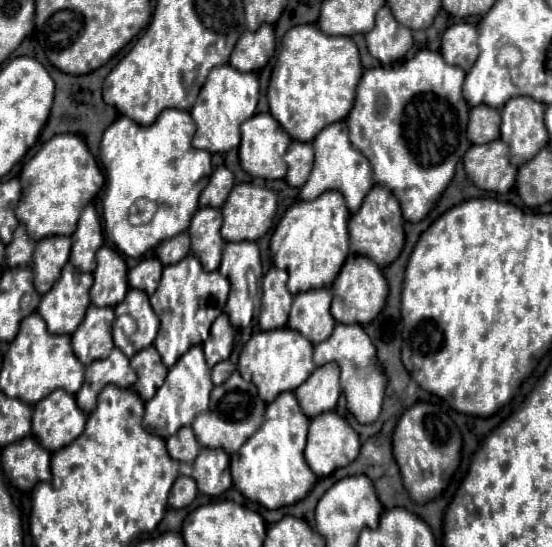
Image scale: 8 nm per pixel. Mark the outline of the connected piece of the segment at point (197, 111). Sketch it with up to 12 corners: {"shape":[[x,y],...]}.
{"shape":[[214,67],[190,115],[194,149],[226,153],[256,113],[258,75]]}

